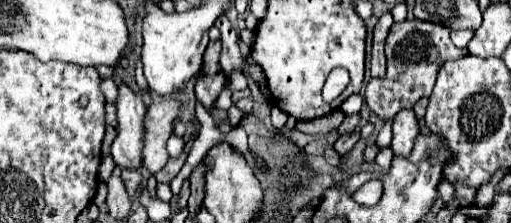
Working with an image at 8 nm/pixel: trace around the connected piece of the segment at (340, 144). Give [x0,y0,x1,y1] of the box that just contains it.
[333,131,359,155]

